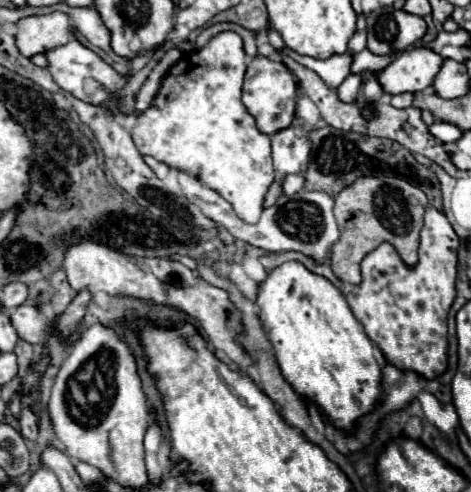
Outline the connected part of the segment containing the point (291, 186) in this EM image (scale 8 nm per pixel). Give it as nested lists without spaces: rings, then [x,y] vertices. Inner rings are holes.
[[[286,175],[282,181],[282,195],[294,195],[304,187],[304,177],[302,175]]]

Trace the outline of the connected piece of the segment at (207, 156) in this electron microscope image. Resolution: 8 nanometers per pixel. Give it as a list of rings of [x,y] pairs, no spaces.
[[[232,31],[218,33],[202,49],[184,55],[178,63],[170,67],[148,111],[136,119],[136,125],[132,129],[132,139],[142,155],[150,155],[166,163],[168,167],[198,177],[206,187],[214,189],[230,205],[234,205],[234,211],[240,219],[244,219],[246,223],[256,223],[262,213],[266,191],[274,181],[274,167],[270,155],[270,139],[268,135],[256,129],[254,117],[246,111],[240,99],[244,73],[246,73],[246,53],[242,37]]]

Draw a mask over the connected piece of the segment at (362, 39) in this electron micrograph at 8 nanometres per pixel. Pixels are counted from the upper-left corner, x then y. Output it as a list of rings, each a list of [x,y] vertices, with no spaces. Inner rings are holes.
[[[360,13],[358,15],[358,23],[356,23],[356,33],[352,35],[350,43],[348,43],[352,53],[360,53],[366,47],[366,17]]]

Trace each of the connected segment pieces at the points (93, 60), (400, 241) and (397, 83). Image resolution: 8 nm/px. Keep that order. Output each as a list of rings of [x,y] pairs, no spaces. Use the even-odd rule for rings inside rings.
[[[70,39],[66,45],[56,47],[54,51],[46,51],[44,53],[48,59],[48,71],[54,77],[54,81],[60,85],[60,89],[72,93],[74,97],[86,101],[86,103],[94,103],[94,105],[108,105],[108,101],[118,99],[118,79],[120,75],[108,65],[104,63],[92,49],[84,47],[78,39]]]
[[[366,175],[344,187],[334,201],[340,239],[330,251],[330,267],[340,281],[358,285],[362,281],[360,261],[384,241],[394,245],[406,265],[412,267],[418,263],[418,239],[424,225],[424,211],[428,207],[428,199],[420,187],[396,175]]]
[[[418,45],[406,49],[398,59],[388,67],[376,73],[384,91],[390,95],[396,93],[418,93],[434,83],[434,77],[442,69],[444,57],[434,49]]]

